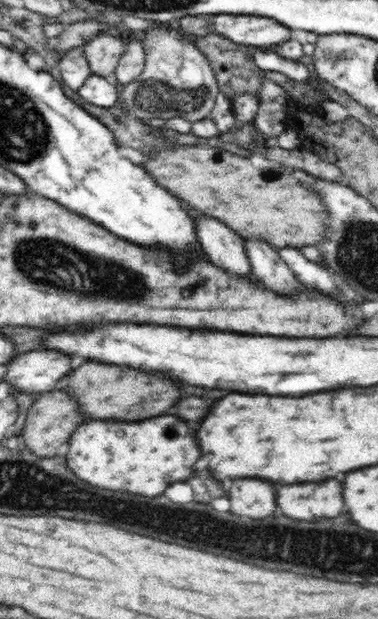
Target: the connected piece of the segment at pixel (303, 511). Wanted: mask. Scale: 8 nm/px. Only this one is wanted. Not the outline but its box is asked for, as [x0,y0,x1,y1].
[276,480,342,520]

